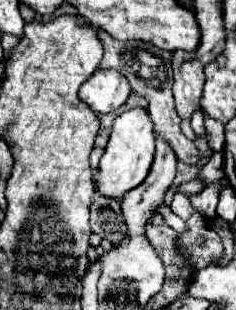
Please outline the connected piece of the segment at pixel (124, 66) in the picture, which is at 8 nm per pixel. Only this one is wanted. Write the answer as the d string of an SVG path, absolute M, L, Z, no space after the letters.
M94 28L94 30L98 32L98 38L104 46L104 58L100 62L100 68L106 68L106 70L110 68L110 70L120 72L128 80L130 88L150 102L150 118L152 118L154 130L160 136L168 136L168 144L172 144L172 150L176 152L180 162L188 166L198 164L200 152L194 146L194 142L190 142L182 134L180 118L176 116L176 110L172 108L172 54L148 42L120 42L108 36L108 32L104 32L102 28Z

